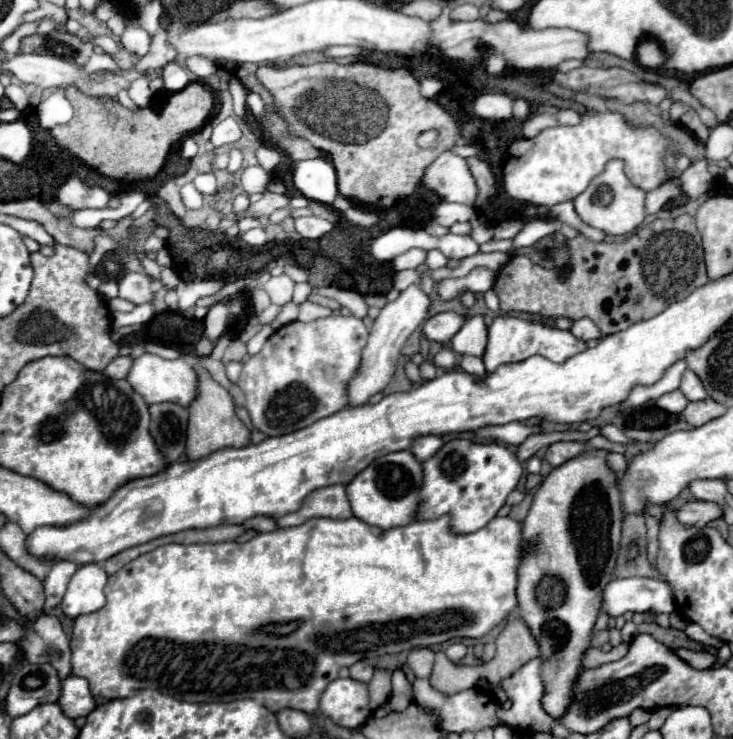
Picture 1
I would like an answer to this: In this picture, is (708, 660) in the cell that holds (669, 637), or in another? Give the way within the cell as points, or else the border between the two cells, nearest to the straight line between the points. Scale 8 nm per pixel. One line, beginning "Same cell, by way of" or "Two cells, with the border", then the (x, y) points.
Two cells, with the border (671, 650), (685, 648), (691, 651), (706, 651), (710, 652), (710, 654), (716, 655)

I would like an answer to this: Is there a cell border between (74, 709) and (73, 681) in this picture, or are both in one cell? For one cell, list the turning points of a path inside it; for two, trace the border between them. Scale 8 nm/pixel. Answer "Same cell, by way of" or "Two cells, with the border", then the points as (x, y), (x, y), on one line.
Same cell, by way of (69, 707)

